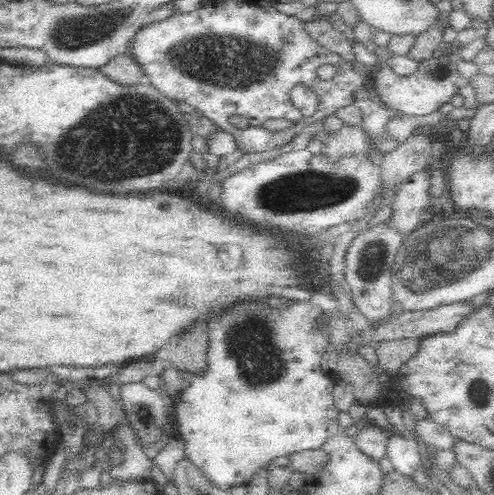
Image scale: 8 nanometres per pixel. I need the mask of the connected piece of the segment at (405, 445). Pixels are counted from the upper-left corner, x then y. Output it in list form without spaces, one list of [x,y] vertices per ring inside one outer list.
[[[396,432],[390,435],[387,457],[396,471],[409,477],[416,472],[422,460],[415,439],[405,438]]]

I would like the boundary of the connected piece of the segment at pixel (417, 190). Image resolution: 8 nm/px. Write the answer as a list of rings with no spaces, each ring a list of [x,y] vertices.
[[[428,169],[416,172],[401,182],[398,198],[392,206],[395,212],[385,223],[387,229],[407,234],[418,227],[422,208],[431,206],[435,200],[430,194],[432,176],[428,172]]]

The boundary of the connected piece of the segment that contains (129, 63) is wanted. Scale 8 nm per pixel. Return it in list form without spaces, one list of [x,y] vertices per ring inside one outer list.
[[[131,41],[124,54],[116,55],[111,58],[101,69],[112,79],[120,84],[132,84],[140,82],[146,77],[142,65],[138,62],[136,55],[131,51]]]

